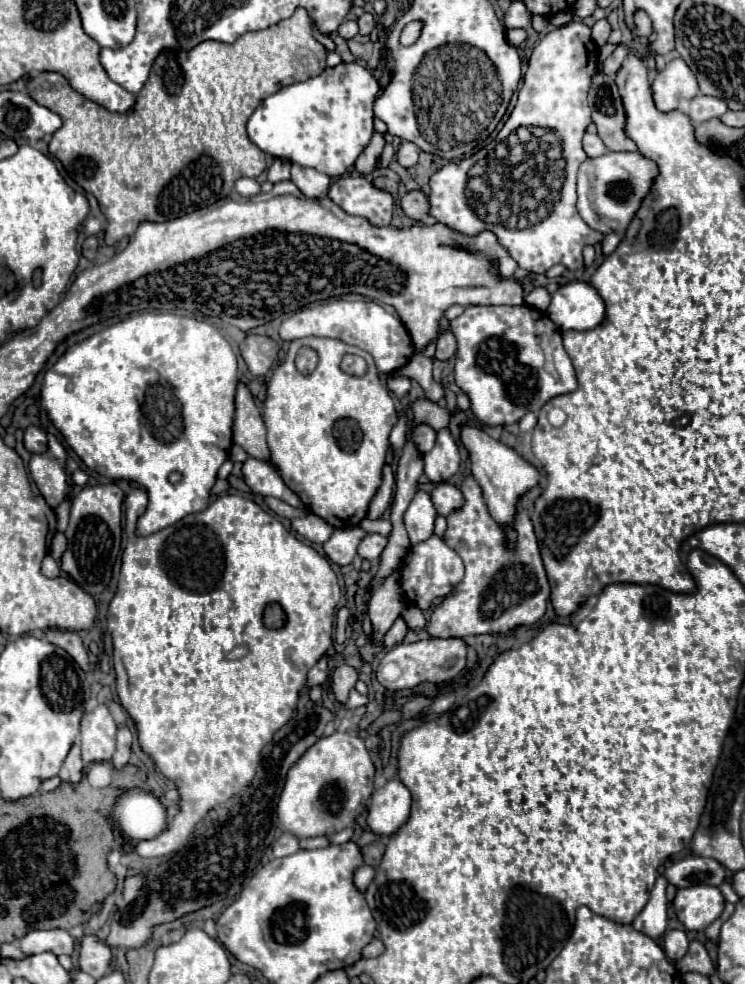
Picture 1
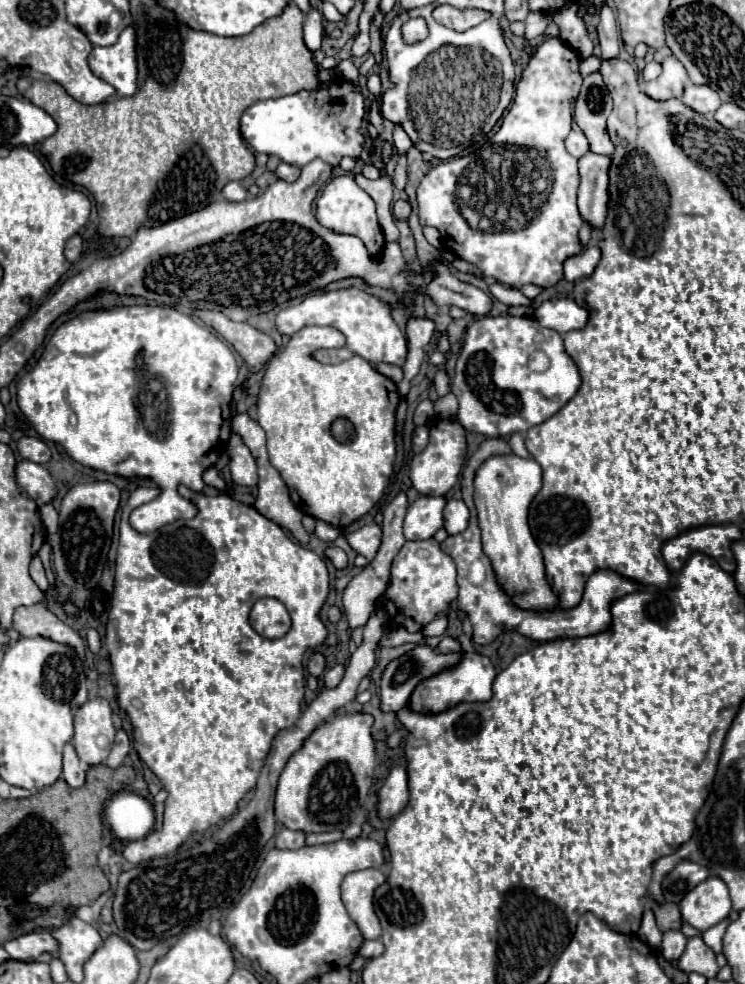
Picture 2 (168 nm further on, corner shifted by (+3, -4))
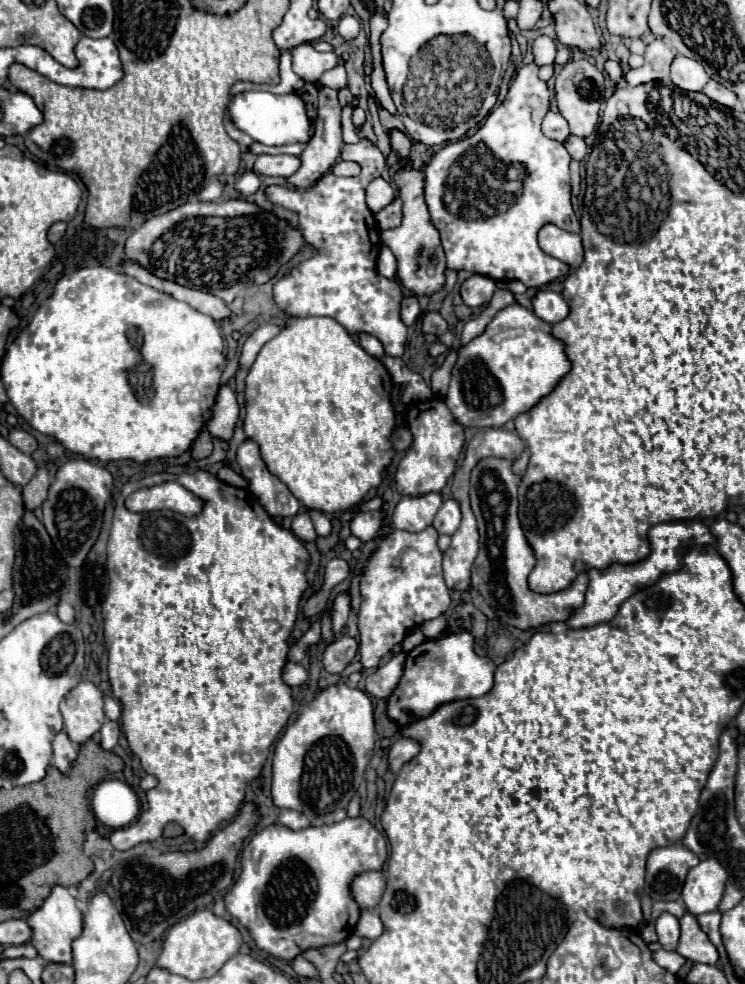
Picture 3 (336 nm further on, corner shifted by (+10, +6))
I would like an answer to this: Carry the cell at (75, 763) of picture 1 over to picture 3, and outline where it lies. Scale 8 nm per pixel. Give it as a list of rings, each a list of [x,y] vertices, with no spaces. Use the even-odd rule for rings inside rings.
[[[58,732],[54,742],[52,742],[52,752],[54,752],[52,764],[60,772],[66,772],[72,766],[72,762],[76,760],[76,756],[78,756],[78,744],[72,742],[66,732]]]

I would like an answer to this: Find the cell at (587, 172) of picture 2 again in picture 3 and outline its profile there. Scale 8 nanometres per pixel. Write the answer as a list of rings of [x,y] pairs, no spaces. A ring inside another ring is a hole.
[[[568,136],[566,142],[564,142],[564,148],[568,150],[568,154],[574,158],[574,160],[582,160],[586,156],[586,144],[582,138],[578,136]]]

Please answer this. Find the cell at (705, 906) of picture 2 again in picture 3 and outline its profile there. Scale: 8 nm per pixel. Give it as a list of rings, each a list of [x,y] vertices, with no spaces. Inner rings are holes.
[[[706,858],[688,872],[682,888],[682,900],[692,914],[714,912],[722,900],[726,868],[716,858]]]

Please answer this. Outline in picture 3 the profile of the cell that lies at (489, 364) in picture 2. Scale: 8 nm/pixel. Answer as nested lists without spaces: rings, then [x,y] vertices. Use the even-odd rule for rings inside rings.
[[[512,304],[494,316],[482,336],[458,350],[444,402],[464,428],[498,428],[520,412],[528,412],[528,408],[552,392],[568,370],[564,346],[550,334],[550,324],[536,318],[530,310]]]

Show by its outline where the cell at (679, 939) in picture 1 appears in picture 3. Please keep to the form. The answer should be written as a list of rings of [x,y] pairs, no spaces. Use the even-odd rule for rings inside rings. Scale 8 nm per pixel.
[[[664,912],[656,920],[656,932],[658,932],[658,942],[662,944],[662,948],[676,950],[678,938],[680,938],[680,924],[678,924],[678,918],[676,916]]]

